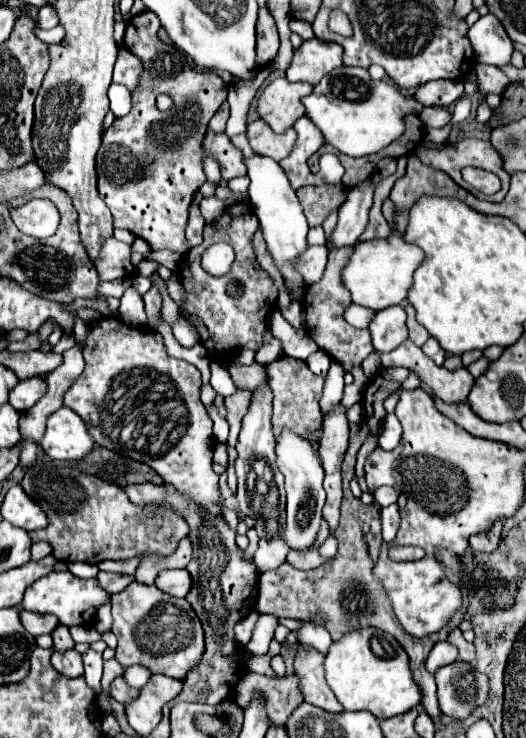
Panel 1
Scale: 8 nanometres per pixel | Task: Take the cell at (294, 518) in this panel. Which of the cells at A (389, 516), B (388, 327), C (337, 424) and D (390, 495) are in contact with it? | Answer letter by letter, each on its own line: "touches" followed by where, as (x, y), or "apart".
A: apart
B: apart
C: touches (323, 483)
D: apart

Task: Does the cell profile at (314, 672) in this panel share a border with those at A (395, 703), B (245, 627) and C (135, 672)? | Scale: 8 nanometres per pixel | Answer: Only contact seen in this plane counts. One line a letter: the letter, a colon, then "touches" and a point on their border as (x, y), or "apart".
A: touches (328, 684)
B: apart
C: apart

